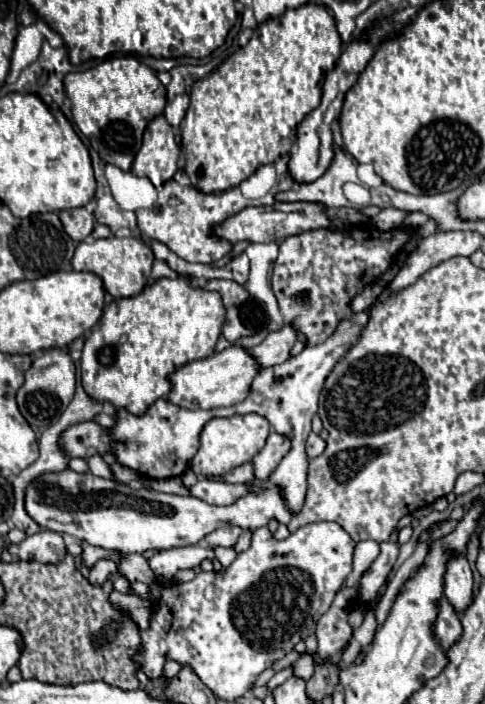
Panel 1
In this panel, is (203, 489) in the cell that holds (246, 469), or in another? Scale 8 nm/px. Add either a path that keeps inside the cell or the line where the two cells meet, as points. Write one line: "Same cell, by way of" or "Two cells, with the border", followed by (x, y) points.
Two cells, with the border (222, 479), (225, 482), (228, 482), (229, 484), (240, 484), (247, 483), (250, 481), (254, 482)

